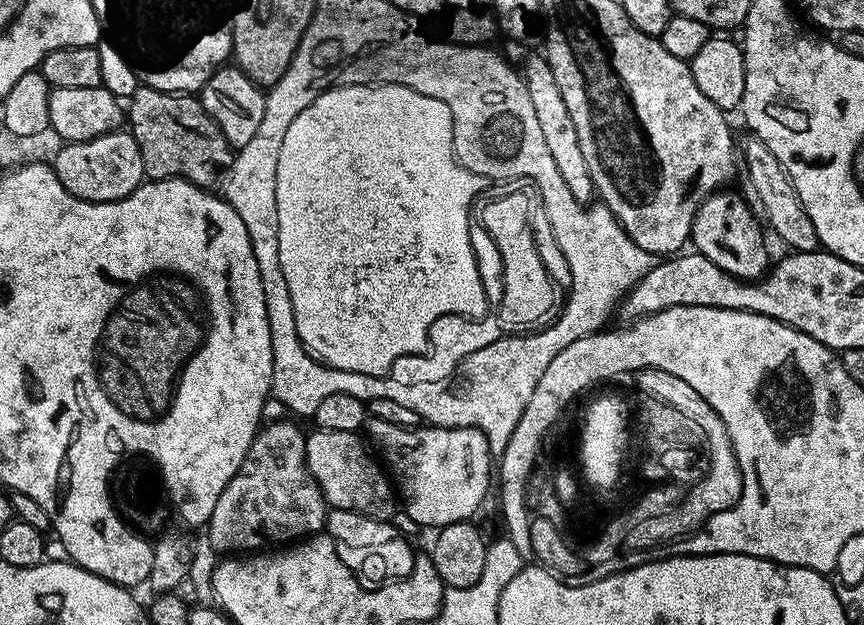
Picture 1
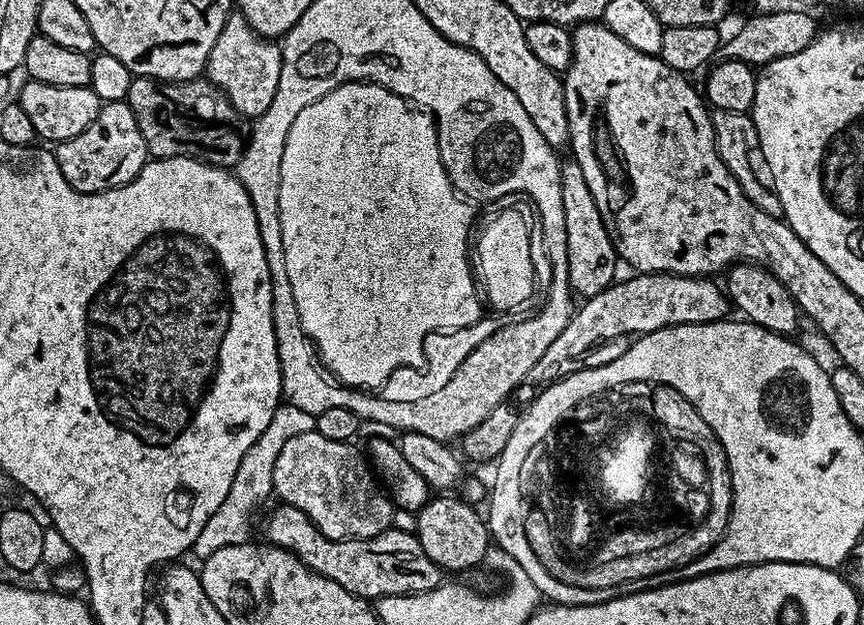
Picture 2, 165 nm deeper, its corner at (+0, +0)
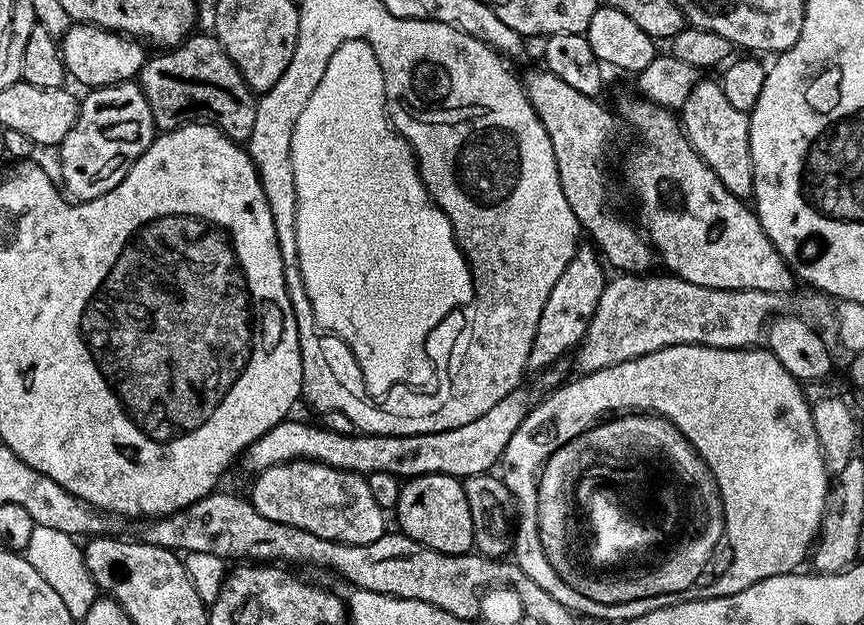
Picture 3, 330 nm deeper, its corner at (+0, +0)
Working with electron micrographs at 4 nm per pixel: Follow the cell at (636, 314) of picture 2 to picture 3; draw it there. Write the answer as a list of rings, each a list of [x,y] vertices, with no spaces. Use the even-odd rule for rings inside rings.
[[[557,362],[545,368],[532,385],[521,386],[506,394],[502,402],[497,402],[482,418],[466,422],[466,426],[454,426],[454,430],[442,430],[430,434],[406,434],[405,436],[365,436],[363,434],[338,434],[329,428],[316,424],[303,424],[300,420],[289,418],[274,426],[262,438],[245,448],[239,457],[239,467],[251,474],[259,474],[275,464],[285,464],[291,460],[317,460],[319,464],[341,468],[347,472],[367,474],[369,472],[388,472],[397,478],[411,478],[426,474],[446,474],[463,478],[477,476],[483,472],[491,473],[492,468],[504,459],[504,451],[514,430],[532,413],[532,409],[544,399],[553,388],[565,383],[563,363]]]

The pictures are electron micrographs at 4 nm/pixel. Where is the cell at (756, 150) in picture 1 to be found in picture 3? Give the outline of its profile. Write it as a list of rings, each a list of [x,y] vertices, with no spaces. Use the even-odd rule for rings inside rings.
[[[701,79],[690,90],[683,108],[679,109],[678,119],[686,138],[694,146],[697,154],[704,159],[706,166],[718,174],[718,178],[730,194],[739,200],[747,201],[754,190],[754,166],[750,154],[749,113],[736,109],[726,98],[715,79]]]

